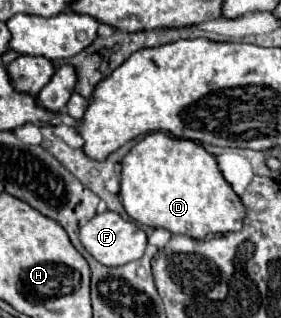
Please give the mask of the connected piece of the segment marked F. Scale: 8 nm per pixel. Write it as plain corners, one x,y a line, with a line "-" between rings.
105,212
105,214
97,214
93,220
89,220
79,234
79,240
83,244
83,248
103,266
123,266
127,262
139,260
145,252
147,246
147,236
145,232
131,220
123,220
119,214
115,212

